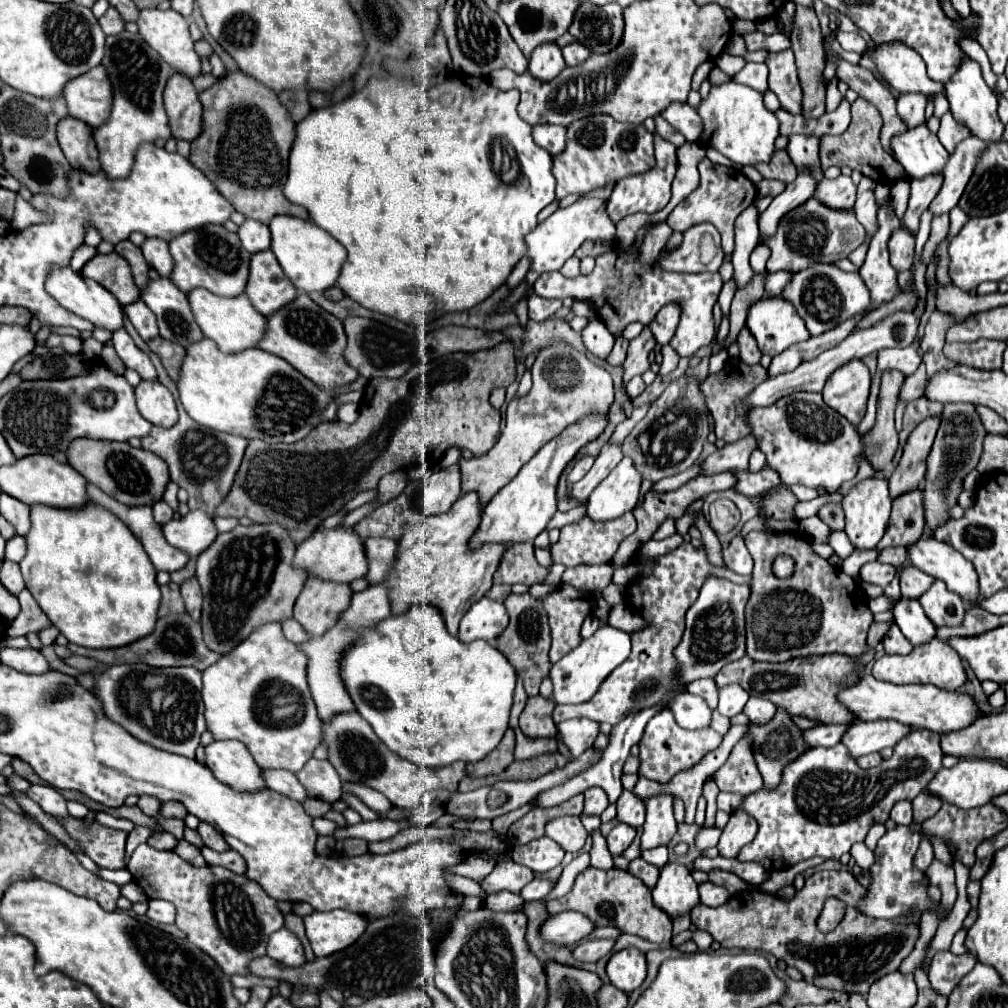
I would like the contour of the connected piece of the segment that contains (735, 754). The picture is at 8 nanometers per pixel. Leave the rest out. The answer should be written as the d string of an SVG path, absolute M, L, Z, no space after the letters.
M748 723L748 731L734 745L728 761L712 775L716 785L720 787L720 791L748 795L748 793L758 791L764 785L764 781L760 779L760 771L756 767L756 761L752 759L750 727L752 727L752 723Z

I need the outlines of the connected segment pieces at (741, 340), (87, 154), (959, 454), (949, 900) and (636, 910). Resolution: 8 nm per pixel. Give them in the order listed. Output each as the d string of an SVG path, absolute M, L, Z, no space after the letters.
M742 327L736 343L740 347L740 359L744 359L744 363L748 363L748 365L760 363L762 353L760 353L760 349L756 345L756 339L752 339L752 333L746 327Z
M66 117L64 121L60 121L58 141L66 159L70 161L74 169L90 173L90 175L102 169L98 161L96 143L92 139L92 129L84 121L74 119L74 117Z
M946 403L940 415L940 427L928 455L928 471L926 471L926 487L924 487L924 505L926 505L926 523L930 529L948 521L948 509L956 505L960 495L962 479L968 471L972 471L982 453L984 427L972 403Z
M938 859L932 861L932 865L928 867L926 875L930 877L930 883L936 885L942 891L942 899L940 903L944 903L944 907L952 909L954 901L956 901L956 883L954 883L954 869L940 863Z
M588 867L576 877L574 889L568 895L554 901L546 901L546 905L548 913L552 915L572 909L592 919L594 927L618 927L622 933L630 933L652 943L670 941L670 917L652 903L652 895L646 883L624 869L614 867L604 871Z

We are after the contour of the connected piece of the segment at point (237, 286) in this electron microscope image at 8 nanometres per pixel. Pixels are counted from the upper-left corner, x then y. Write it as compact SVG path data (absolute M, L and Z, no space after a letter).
M208 225L172 239L170 253L174 257L174 271L170 279L180 291L190 293L196 287L204 287L222 297L238 297L244 293L252 255L244 251L240 237L226 231L222 225Z

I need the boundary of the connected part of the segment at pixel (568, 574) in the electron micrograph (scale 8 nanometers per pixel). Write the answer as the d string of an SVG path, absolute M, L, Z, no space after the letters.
M580 564L566 568L561 583L568 583L582 591L596 593L596 591L604 591L612 583L612 573L614 573L612 565L592 567L592 565Z

